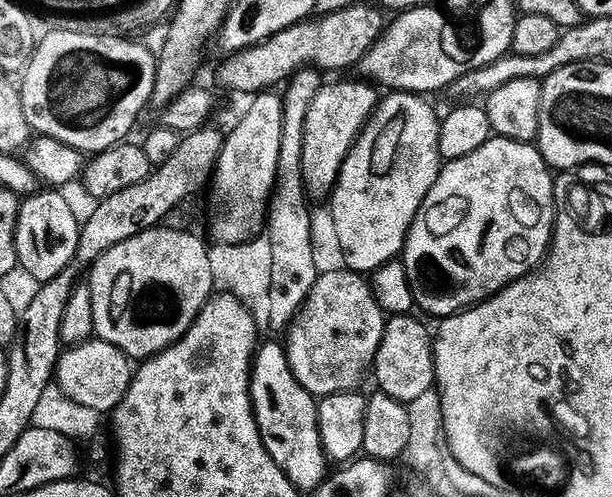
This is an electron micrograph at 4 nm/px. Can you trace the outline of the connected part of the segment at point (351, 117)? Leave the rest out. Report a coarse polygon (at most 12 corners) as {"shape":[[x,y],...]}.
{"shape":[[364,80],[322,84],[303,135],[310,198],[328,198],[378,107]]}

